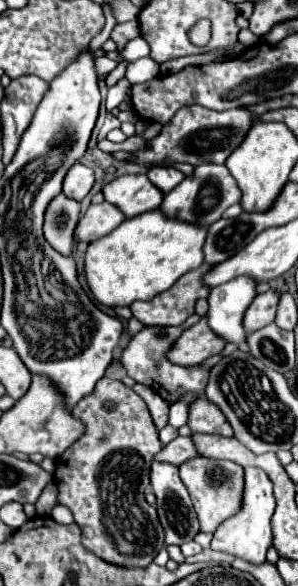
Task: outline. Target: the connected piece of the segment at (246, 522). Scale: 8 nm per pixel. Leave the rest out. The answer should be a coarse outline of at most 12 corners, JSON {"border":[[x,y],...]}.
{"border":[[245,468],[243,508],[211,548],[263,564],[273,544],[269,476]]}

